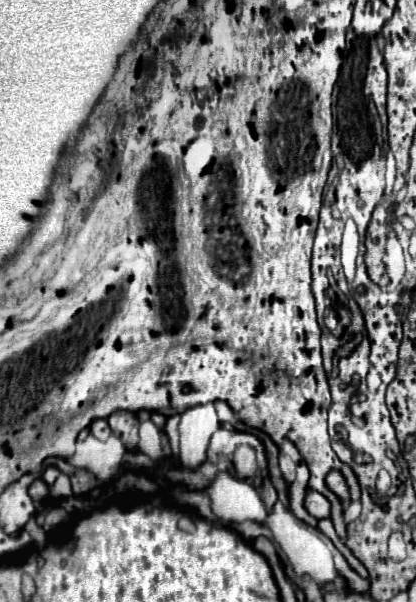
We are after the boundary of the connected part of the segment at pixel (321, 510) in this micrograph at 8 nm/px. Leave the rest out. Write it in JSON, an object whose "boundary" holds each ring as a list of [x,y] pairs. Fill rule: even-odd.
{"boundary":[[[309,489],[307,497],[305,497],[305,507],[307,507],[307,511],[315,519],[329,519],[329,511],[331,511],[329,501],[321,493],[317,493],[317,491],[311,491]]]}

